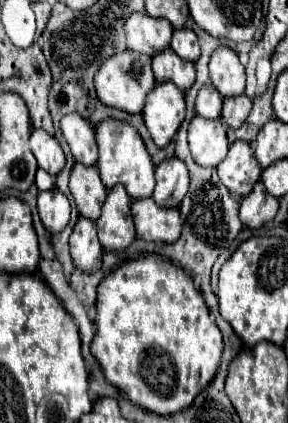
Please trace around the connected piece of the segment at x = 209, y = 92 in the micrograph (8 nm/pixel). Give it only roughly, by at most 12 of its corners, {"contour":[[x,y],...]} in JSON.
{"contour":[[204,85],[196,97],[196,113],[220,119],[222,95]]}

